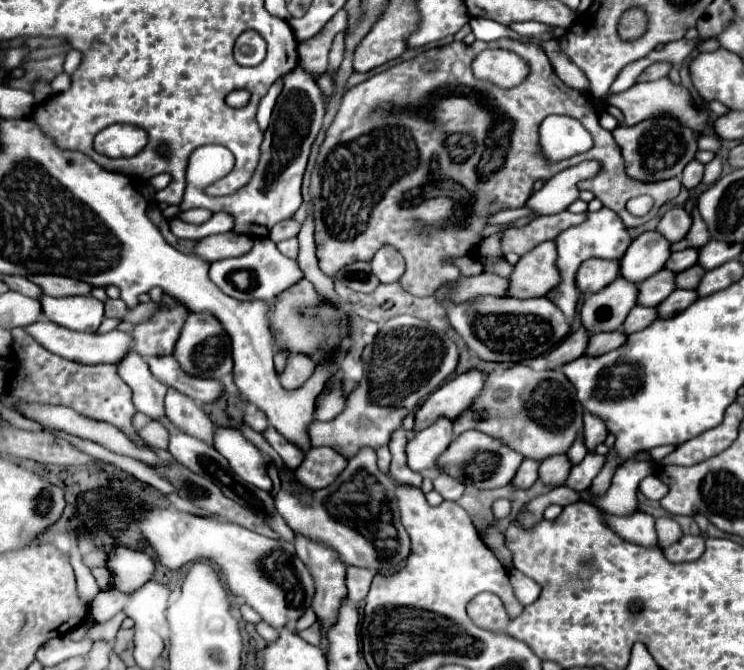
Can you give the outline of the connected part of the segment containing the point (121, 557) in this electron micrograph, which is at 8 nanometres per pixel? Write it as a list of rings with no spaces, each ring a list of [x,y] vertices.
[[[114,547],[114,555],[108,559],[108,569],[114,575],[114,587],[118,591],[136,591],[136,587],[142,587],[146,581],[150,581],[154,567],[156,563],[152,561],[150,555],[138,553],[126,547]]]

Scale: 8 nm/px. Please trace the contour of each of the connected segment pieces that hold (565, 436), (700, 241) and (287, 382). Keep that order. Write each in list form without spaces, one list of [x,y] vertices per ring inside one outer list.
[[[512,365],[504,371],[492,371],[486,375],[484,389],[474,403],[454,419],[454,433],[468,429],[482,431],[490,437],[502,439],[504,445],[518,451],[524,459],[544,461],[552,455],[564,455],[576,441],[582,427],[582,407],[574,399],[572,407],[572,383],[566,375],[556,371],[534,371],[526,365]]]
[[[696,209],[692,211],[692,219],[694,221],[692,221],[692,227],[690,227],[688,235],[682,241],[672,243],[672,251],[680,251],[680,249],[688,249],[688,247],[700,249],[704,243],[708,243],[708,229],[704,227],[704,221],[700,219]]]
[[[292,353],[288,357],[288,363],[284,371],[280,373],[280,383],[284,389],[298,389],[312,373],[316,363],[310,359],[310,355],[304,353]]]

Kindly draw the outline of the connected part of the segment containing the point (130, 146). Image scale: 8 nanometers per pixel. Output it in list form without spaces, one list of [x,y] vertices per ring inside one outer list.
[[[114,123],[95,136],[93,146],[100,155],[118,159],[138,155],[146,143],[148,135],[144,129],[126,123]]]

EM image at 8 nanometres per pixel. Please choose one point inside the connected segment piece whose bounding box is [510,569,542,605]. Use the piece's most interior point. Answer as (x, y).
(527, 591)

